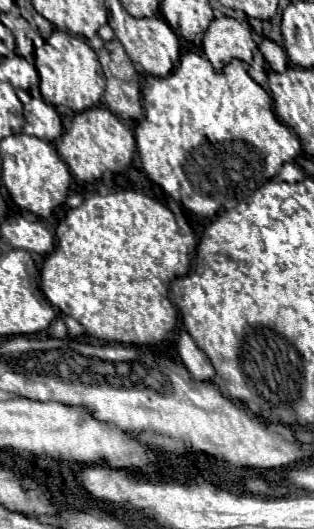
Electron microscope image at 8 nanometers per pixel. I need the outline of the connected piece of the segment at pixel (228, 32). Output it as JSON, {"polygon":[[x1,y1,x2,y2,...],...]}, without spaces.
{"polygon":[[218,18,210,24,202,40,204,54,212,62,214,70,222,70,230,60,238,58,244,62,252,62,254,40,250,30,246,30,234,18]]}

